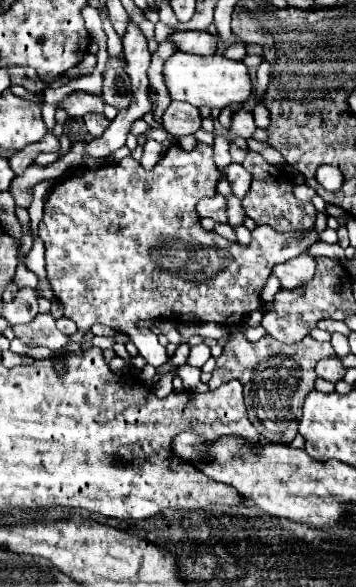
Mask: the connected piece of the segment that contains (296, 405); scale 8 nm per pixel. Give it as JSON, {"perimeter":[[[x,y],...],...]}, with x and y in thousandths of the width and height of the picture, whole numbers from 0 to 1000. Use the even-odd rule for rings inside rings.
{"perimeter":[[[660,566],[610,610],[587,661],[604,664],[615,654],[666,644],[688,661],[688,692],[722,736],[761,756],[812,756],[834,743],[851,681],[885,661],[885,620],[930,606],[941,606],[930,586],[885,583],[874,572],[829,586],[795,586],[756,572],[728,583],[699,583],[677,566]]]}

